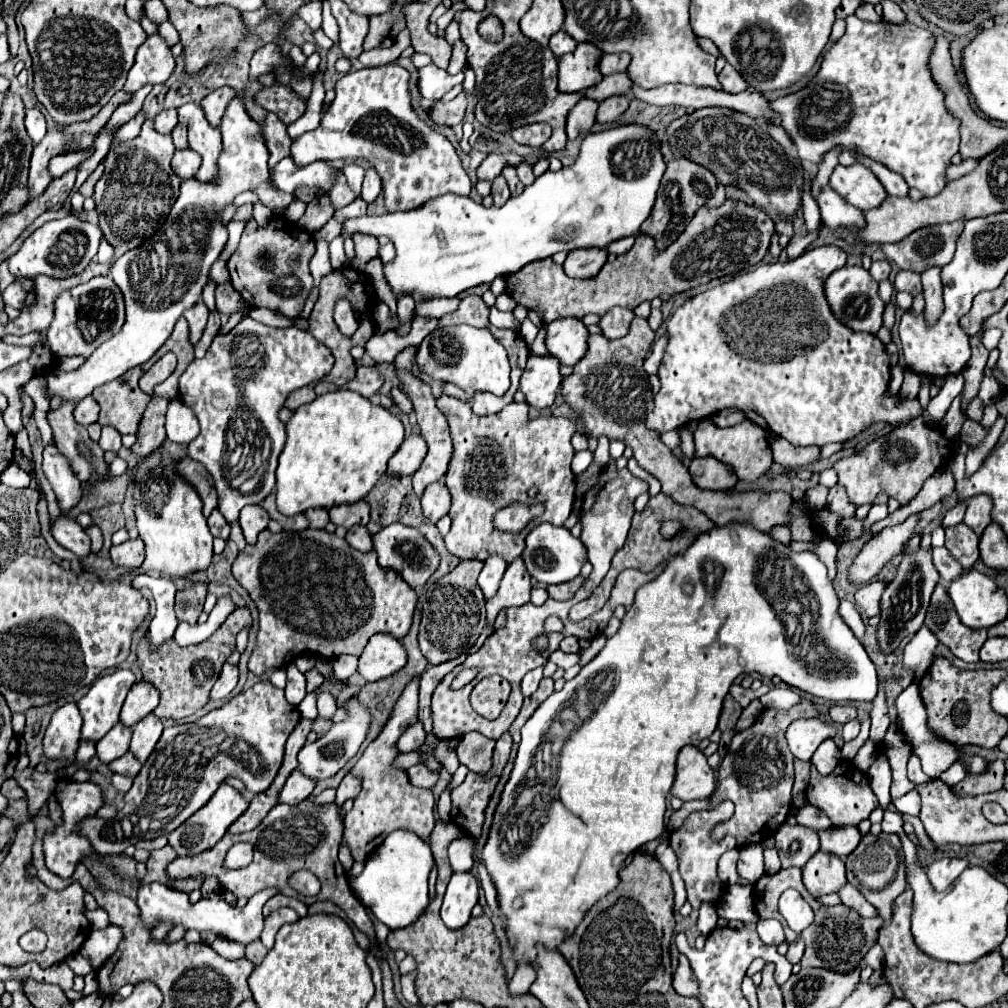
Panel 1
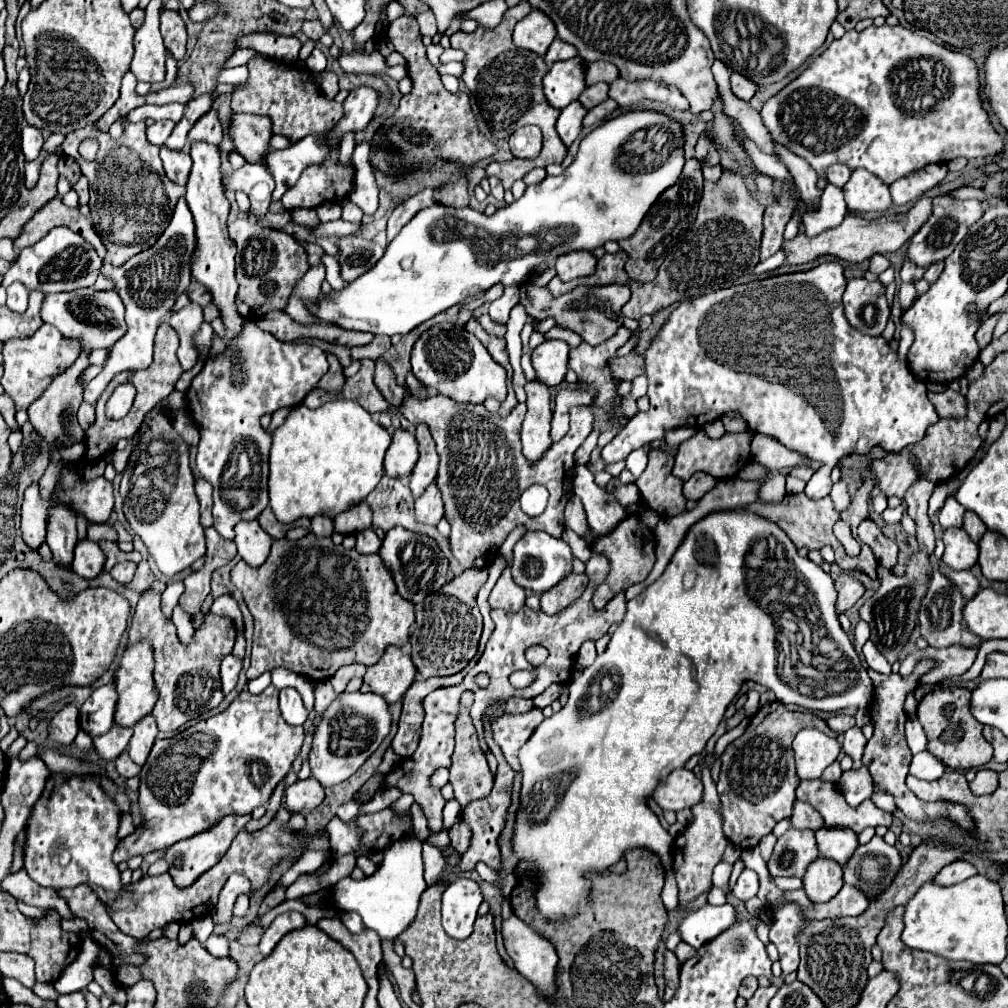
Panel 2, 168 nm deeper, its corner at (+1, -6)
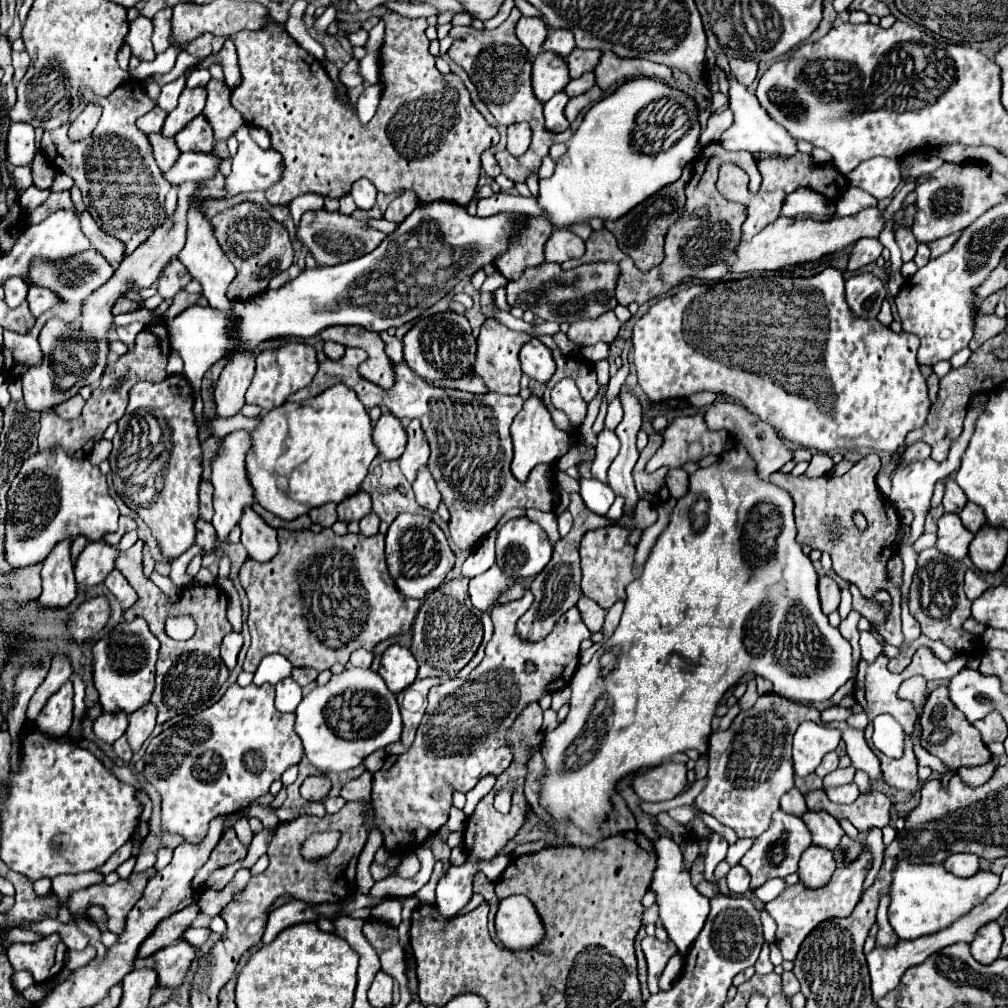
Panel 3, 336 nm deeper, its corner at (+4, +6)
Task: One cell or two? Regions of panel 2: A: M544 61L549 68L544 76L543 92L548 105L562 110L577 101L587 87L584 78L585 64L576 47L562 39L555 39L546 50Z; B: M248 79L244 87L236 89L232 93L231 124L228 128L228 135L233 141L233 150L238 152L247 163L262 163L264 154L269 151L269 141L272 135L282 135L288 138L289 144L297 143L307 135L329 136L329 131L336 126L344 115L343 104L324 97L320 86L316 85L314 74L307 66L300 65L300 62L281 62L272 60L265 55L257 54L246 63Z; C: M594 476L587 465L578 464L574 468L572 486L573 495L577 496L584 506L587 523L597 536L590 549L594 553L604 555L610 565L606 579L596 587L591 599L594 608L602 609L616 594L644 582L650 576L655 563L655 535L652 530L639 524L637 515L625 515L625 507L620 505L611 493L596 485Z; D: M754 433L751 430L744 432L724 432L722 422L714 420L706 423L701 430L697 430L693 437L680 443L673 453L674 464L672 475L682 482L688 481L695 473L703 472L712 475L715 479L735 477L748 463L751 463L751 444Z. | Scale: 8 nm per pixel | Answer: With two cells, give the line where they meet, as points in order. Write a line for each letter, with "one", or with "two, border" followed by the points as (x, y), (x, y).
A: two, border (578, 56), (573, 56), (566, 60), (557, 60), (548, 67)
B: two, border (234, 113), (253, 113), (266, 116), (271, 122), (270, 130), (273, 133)
C: two, border (624, 514), (611, 531), (597, 536)
D: two, border (700, 430), (712, 438), (718, 438), (724, 432)

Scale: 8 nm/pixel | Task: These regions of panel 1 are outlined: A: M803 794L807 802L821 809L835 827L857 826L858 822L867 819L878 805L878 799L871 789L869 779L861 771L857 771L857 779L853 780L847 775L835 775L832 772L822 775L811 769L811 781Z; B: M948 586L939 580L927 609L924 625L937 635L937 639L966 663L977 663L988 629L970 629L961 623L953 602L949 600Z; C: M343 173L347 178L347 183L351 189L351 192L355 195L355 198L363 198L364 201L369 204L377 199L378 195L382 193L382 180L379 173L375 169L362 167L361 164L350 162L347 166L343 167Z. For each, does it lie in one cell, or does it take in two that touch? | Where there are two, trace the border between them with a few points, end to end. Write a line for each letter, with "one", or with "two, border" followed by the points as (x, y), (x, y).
A: one
B: one
C: two, border (366, 169), (361, 183), (360, 197)

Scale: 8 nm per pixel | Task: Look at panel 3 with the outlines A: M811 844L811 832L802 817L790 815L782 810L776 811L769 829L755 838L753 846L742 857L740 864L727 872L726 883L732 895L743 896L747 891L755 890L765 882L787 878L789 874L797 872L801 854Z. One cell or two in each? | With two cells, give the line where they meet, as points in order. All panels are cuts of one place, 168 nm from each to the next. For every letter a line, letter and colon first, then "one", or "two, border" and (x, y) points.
A: two, border (740, 863), (750, 876), (750, 889)

